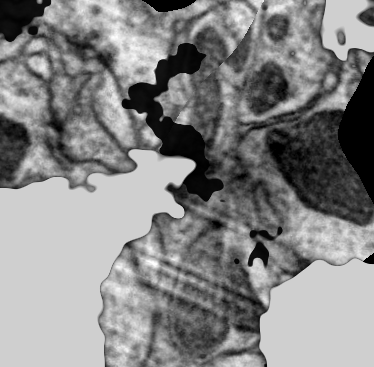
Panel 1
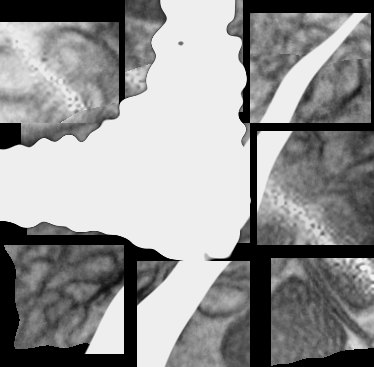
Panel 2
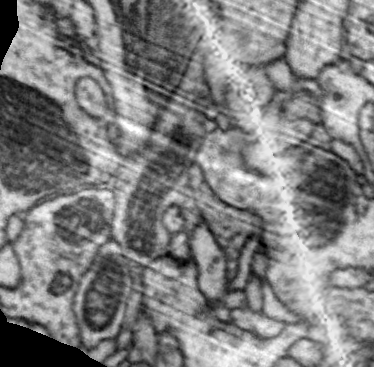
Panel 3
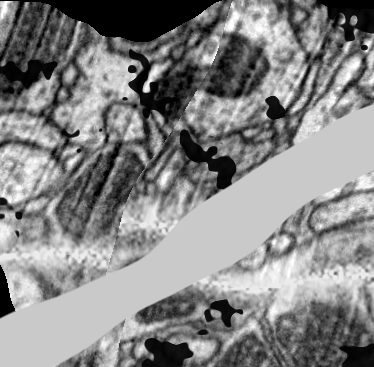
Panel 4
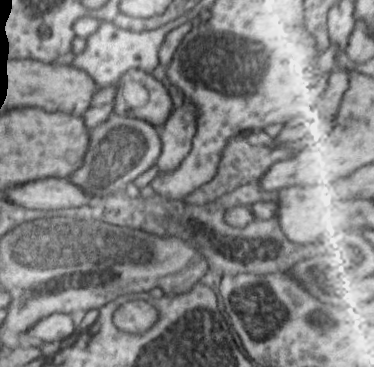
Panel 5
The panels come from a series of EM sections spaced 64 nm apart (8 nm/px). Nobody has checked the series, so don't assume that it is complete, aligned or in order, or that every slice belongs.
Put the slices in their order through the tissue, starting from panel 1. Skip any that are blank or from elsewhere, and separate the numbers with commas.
1, 3, 5, 2, 4

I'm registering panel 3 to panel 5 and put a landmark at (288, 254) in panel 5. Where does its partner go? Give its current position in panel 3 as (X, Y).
(132, 257)

